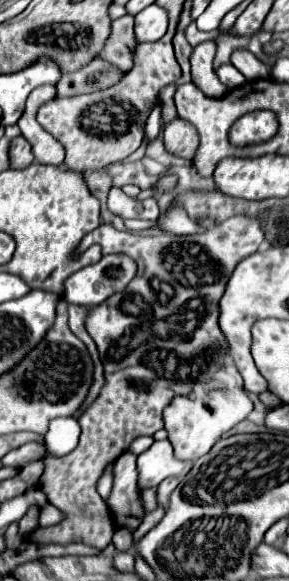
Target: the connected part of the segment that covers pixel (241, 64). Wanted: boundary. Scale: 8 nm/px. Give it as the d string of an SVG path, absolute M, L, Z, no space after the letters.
M235 50L233 56L231 56L231 64L233 64L249 82L271 76L271 66L267 66L265 62L261 62L259 58L255 58L255 56L253 56L251 52L247 52L247 50Z

